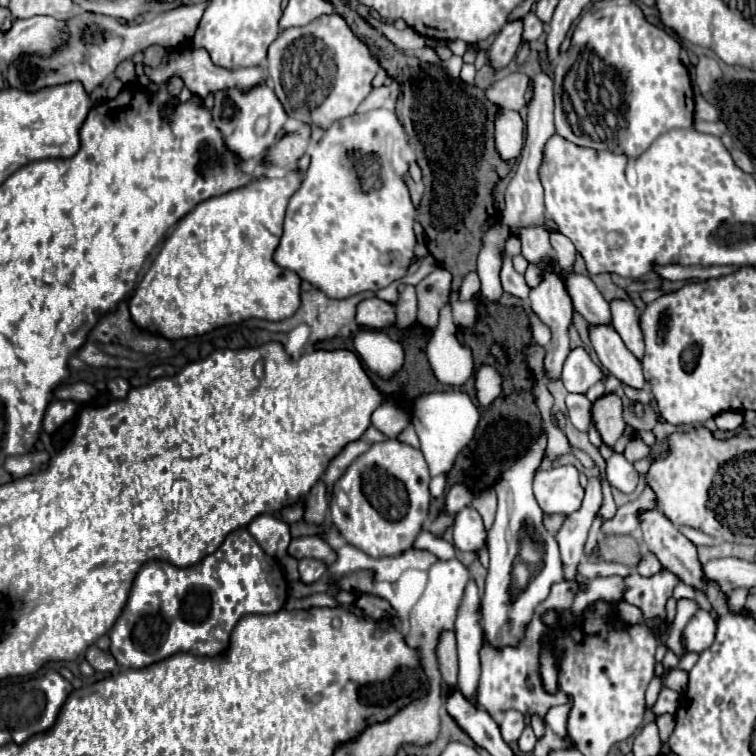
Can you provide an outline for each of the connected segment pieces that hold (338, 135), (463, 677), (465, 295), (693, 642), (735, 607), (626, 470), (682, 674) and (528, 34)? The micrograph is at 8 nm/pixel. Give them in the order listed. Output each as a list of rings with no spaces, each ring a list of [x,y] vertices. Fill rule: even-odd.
[[[385,108],[371,110],[371,112],[365,112],[365,114],[353,114],[349,118],[343,118],[339,122],[331,124],[323,132],[321,140],[309,148],[311,164],[309,164],[309,168],[303,176],[303,182],[301,182],[299,190],[289,200],[287,214],[285,214],[285,224],[283,224],[283,236],[281,236],[279,246],[273,254],[275,264],[279,264],[281,268],[287,268],[287,270],[293,270],[301,280],[309,282],[317,290],[323,290],[329,298],[349,298],[349,296],[355,296],[355,294],[361,294],[361,292],[377,292],[381,288],[387,288],[391,282],[403,278],[407,274],[407,266],[409,266],[411,258],[415,256],[415,232],[413,232],[415,214],[413,214],[413,202],[411,202],[411,196],[409,196],[409,186],[403,180],[403,176],[409,172],[409,166],[401,158],[401,146],[403,148],[407,146],[407,134],[401,128],[399,120],[395,118],[395,114],[391,110],[385,110]]]
[[[469,580],[455,622],[455,638],[459,652],[459,690],[469,700],[473,698],[481,676],[479,648],[483,644],[483,628],[479,626],[479,602],[479,590],[475,582]]]
[[[471,272],[465,276],[465,280],[459,288],[459,300],[463,300],[463,302],[471,300],[471,298],[475,298],[477,292],[479,292],[479,276],[475,272]]]
[[[699,610],[683,630],[683,640],[685,640],[683,648],[685,648],[685,652],[701,654],[703,650],[707,650],[713,644],[715,630],[717,630],[717,626],[715,626],[713,616],[705,610]]]
[[[737,588],[729,593],[727,598],[727,603],[729,603],[729,608],[734,613],[741,613],[745,611],[745,603],[747,600],[748,591],[744,588]]]
[[[613,454],[611,458],[607,458],[605,460],[605,472],[607,472],[607,480],[609,480],[611,486],[619,488],[625,494],[635,490],[637,470],[633,468],[633,464],[629,464],[623,458],[623,454]]]
[[[681,668],[667,670],[667,674],[663,674],[663,686],[677,690],[677,692],[683,692],[687,688],[687,672]]]
[[[529,12],[523,20],[523,40],[525,42],[533,42],[537,40],[541,34],[545,32],[543,22],[539,22],[539,18],[535,16],[535,12]]]

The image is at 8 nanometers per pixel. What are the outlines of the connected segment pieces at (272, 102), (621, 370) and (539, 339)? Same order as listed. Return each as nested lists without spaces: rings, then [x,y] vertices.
[[[263,84],[255,86],[251,94],[239,94],[239,90],[219,90],[219,94],[215,94],[213,120],[223,132],[227,148],[247,162],[251,158],[259,158],[267,150],[267,146],[275,142],[275,134],[283,128],[287,114],[273,90],[267,84]]]
[[[589,324],[589,340],[593,344],[593,350],[597,352],[599,362],[609,370],[609,374],[613,374],[623,384],[629,384],[633,388],[645,386],[641,362],[631,354],[631,350],[627,350],[627,346],[623,346],[623,338],[615,334],[615,328],[611,324]]]
[[[531,311],[530,324],[533,326],[533,340],[539,344],[539,346],[547,346],[551,342],[551,330],[535,316],[535,313]]]

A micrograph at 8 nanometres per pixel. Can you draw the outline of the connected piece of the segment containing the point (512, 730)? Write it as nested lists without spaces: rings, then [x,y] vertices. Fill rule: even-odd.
[[[509,710],[503,714],[503,718],[499,720],[499,728],[501,728],[501,734],[503,734],[503,740],[505,742],[515,742],[519,740],[523,728],[525,728],[525,722],[523,722],[523,714],[517,712],[517,710]]]

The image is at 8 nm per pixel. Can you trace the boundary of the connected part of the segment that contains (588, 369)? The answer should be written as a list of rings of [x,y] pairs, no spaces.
[[[575,348],[567,356],[561,372],[561,380],[569,392],[587,392],[589,386],[603,378],[605,374],[601,372],[599,366],[593,364],[593,360],[583,348]]]

